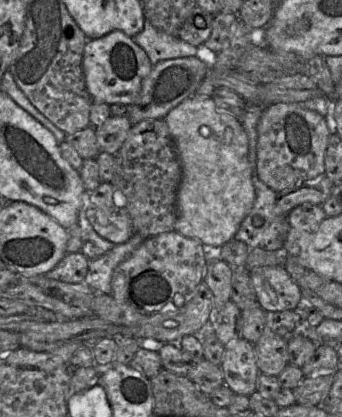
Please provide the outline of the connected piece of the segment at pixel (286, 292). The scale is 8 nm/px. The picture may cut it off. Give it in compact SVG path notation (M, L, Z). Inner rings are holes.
M283 266L256 267L249 276L257 302L264 311L293 311L302 304L302 290Z

